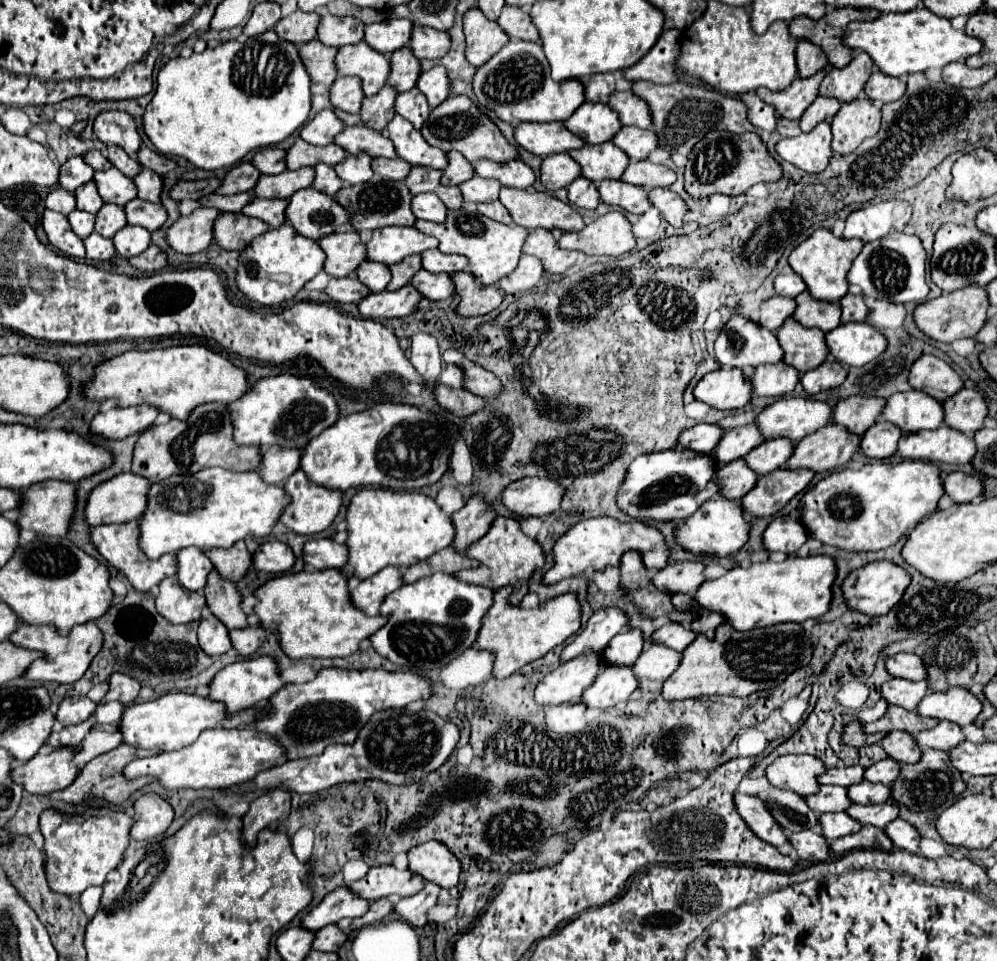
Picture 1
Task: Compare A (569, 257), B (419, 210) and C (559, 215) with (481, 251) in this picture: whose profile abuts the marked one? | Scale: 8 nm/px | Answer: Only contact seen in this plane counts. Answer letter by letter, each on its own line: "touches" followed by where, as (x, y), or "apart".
A: touches (523, 243)
B: touches (434, 222)
C: touches (521, 226)

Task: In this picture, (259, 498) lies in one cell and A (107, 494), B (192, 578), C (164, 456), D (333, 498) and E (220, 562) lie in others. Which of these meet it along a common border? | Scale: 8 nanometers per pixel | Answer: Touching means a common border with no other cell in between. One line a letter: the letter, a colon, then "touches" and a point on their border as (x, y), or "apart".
A: touches (147, 502)
B: touches (192, 546)
C: touches (206, 468)
D: touches (289, 503)
E: touches (224, 547)

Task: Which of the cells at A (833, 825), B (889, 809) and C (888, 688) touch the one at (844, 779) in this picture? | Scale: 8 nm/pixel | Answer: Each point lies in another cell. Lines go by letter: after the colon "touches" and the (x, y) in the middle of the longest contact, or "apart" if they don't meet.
A: apart
B: apart
C: apart

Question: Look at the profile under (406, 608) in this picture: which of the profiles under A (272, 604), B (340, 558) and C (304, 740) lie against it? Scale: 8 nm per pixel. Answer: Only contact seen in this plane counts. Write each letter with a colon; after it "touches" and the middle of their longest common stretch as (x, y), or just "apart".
A: touches (382, 626)
B: apart
C: touches (411, 671)

